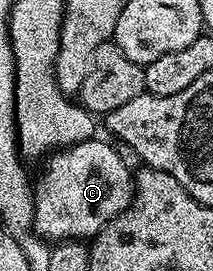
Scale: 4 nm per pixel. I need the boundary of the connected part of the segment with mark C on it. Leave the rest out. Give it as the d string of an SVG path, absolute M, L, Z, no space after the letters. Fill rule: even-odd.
M94 136L85 142L75 142L72 146L52 151L48 155L45 167L41 170L41 179L36 179L33 196L33 228L42 238L56 244L66 240L89 240L100 232L113 218L129 209L135 189L134 175L119 160L116 145L108 146Z

